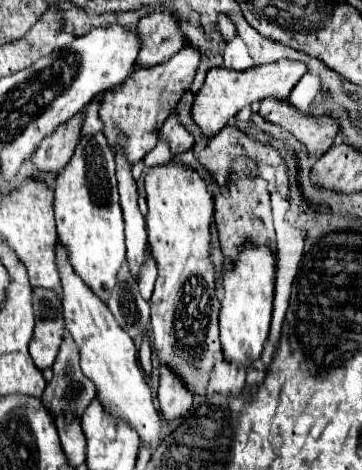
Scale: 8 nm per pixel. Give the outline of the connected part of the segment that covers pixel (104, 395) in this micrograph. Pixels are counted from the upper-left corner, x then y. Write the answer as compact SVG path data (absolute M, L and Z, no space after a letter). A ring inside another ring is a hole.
M60 239L56 241L56 265L62 281L62 305L64 305L66 331L72 333L76 345L80 347L82 373L94 381L96 395L102 401L102 405L118 419L128 421L138 431L144 445L154 447L162 423L152 405L152 395L144 379L144 373L136 365L136 347L132 337L128 337L128 333L124 333L124 329L116 325L116 319L112 317L106 303L100 301L100 297L94 297L92 289L88 289L88 285L84 285L84 281L80 281L76 273L72 273L72 267L68 265L68 253L60 249Z

